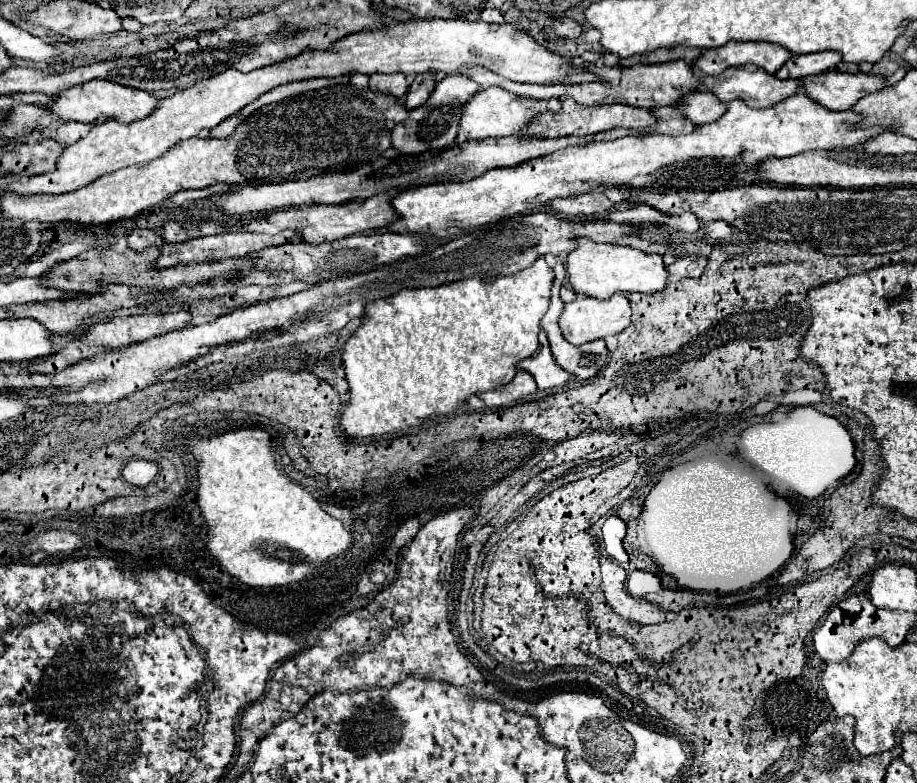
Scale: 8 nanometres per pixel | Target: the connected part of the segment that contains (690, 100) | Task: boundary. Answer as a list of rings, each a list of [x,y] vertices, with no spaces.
[[[699,90],[689,92],[683,98],[679,98],[675,108],[679,108],[683,112],[683,116],[697,126],[705,124],[705,122],[715,122],[725,112],[723,102],[717,102],[717,98],[713,98],[713,94],[699,92]]]

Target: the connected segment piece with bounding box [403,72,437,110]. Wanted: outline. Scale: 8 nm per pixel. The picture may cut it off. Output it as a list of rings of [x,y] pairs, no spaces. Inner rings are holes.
[[[421,74],[421,76],[415,76],[413,84],[409,86],[407,90],[407,96],[403,98],[403,106],[405,110],[413,110],[417,108],[419,104],[425,104],[427,98],[431,96],[431,92],[435,90],[435,74]]]

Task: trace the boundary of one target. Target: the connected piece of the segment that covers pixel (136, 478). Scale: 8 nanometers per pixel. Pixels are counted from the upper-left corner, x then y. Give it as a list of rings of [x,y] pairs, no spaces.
[[[129,460],[123,468],[123,478],[133,486],[147,486],[157,476],[157,464],[149,460]]]

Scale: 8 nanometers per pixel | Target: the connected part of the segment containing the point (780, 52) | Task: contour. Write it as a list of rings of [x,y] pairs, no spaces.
[[[727,42],[725,46],[717,50],[705,50],[701,58],[697,60],[697,66],[703,74],[721,74],[721,70],[727,70],[731,66],[743,66],[743,64],[755,64],[763,68],[769,74],[775,74],[787,60],[789,50],[785,50],[779,44],[767,44],[767,42]]]

